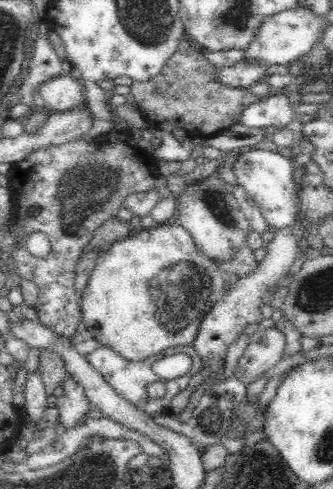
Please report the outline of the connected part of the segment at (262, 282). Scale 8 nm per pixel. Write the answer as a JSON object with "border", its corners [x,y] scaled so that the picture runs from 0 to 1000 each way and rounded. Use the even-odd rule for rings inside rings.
{"border":[[[901,458],[877,460],[832,468],[823,487],[799,499],[805,519],[781,536],[772,548],[745,562],[718,569],[718,573],[694,585],[673,603],[631,628],[631,636],[607,648],[601,669],[583,685],[577,706],[598,722],[604,734],[604,753],[631,757],[631,767],[643,761],[652,769],[661,763],[676,767],[679,722],[688,706],[703,697],[715,681],[733,677],[733,669],[745,661],[787,658],[790,646],[781,638],[781,622],[787,620],[787,603],[805,587],[829,581],[841,566],[859,562],[865,550],[895,526],[895,497],[889,489],[907,485],[910,472]]]}

